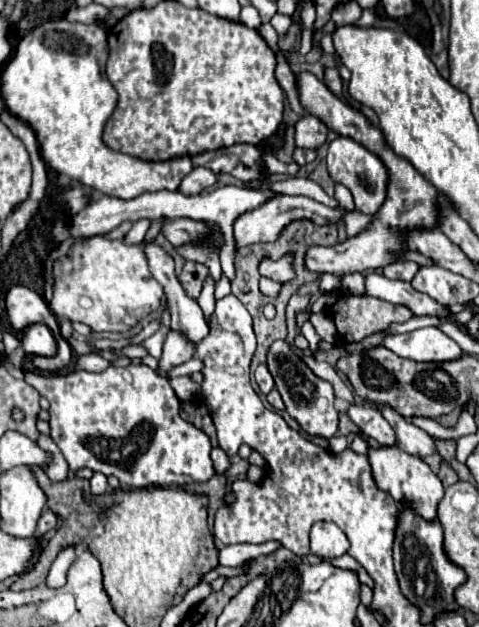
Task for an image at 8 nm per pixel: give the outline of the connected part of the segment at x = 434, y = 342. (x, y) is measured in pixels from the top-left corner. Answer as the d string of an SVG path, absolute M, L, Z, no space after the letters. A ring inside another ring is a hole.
M425 327L411 333L385 337L381 347L393 351L399 357L425 363L443 363L463 357L461 347L437 327Z

